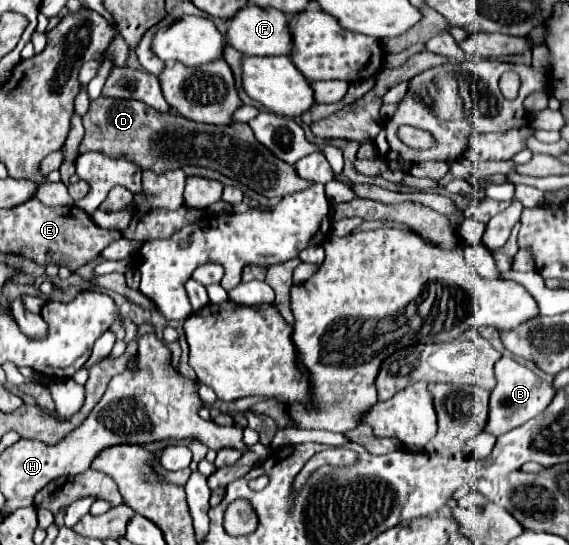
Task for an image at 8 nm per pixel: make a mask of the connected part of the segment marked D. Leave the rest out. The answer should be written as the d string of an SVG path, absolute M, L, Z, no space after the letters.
M112 97L90 101L90 109L82 117L82 123L86 133L78 147L78 156L86 151L102 151L110 157L124 155L140 165L140 169L150 169L154 173L164 173L184 165L202 165L238 179L264 197L280 199L314 185L306 179L302 181L292 165L280 161L260 145L248 125L204 125L180 115L158 113L142 101Z

